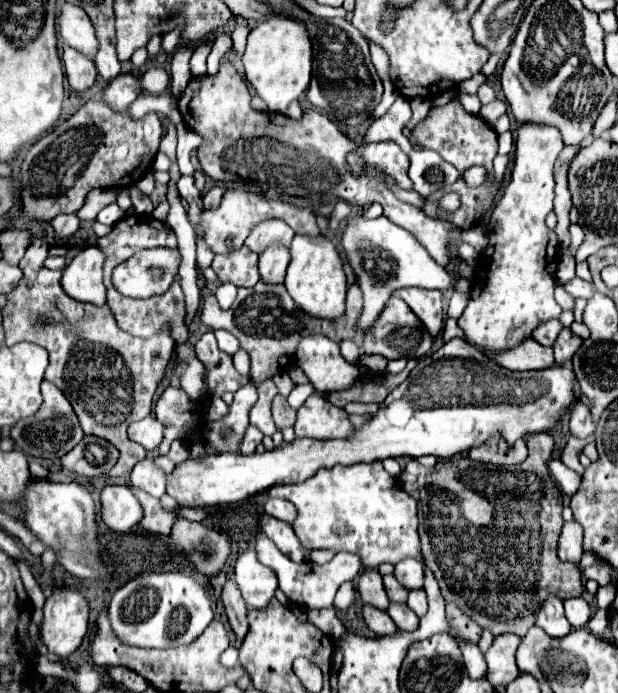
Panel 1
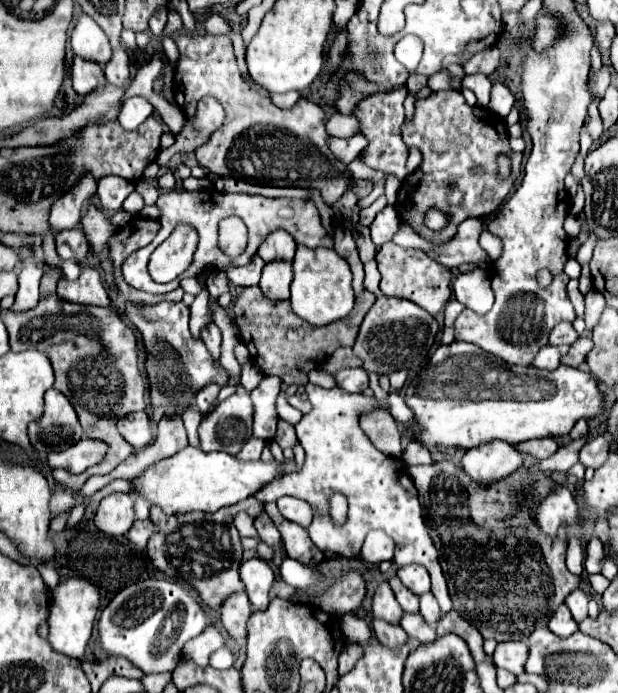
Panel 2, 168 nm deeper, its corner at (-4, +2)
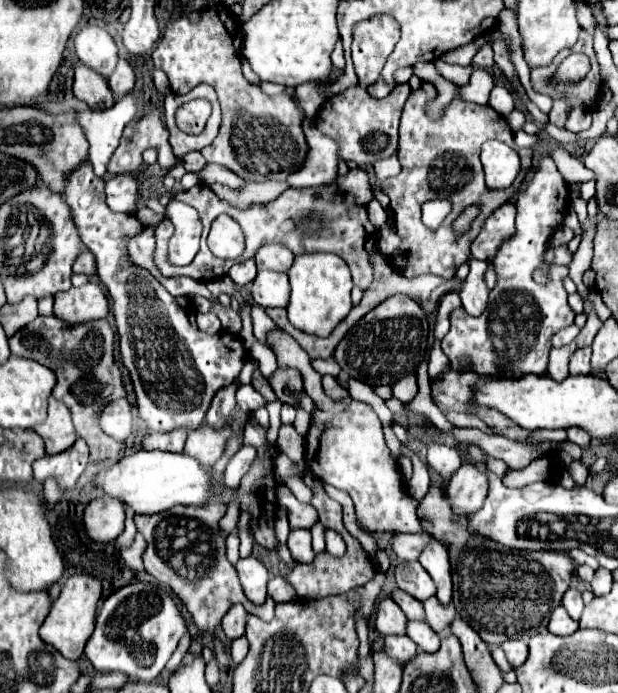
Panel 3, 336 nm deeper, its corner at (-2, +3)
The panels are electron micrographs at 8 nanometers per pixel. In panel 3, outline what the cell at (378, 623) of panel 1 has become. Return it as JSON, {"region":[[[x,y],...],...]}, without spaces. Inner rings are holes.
{"region":[[[390,635],[390,637],[386,637],[386,653],[388,653],[388,657],[392,657],[394,661],[404,665],[404,661],[410,661],[418,653],[418,647],[406,635],[404,637]]]}

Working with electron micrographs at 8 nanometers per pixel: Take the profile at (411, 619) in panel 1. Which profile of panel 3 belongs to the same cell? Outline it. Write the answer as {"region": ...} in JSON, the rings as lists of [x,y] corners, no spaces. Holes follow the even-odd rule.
{"region":[[[410,621],[408,623],[408,637],[420,647],[420,651],[434,653],[440,649],[440,635],[430,629],[424,621]]]}

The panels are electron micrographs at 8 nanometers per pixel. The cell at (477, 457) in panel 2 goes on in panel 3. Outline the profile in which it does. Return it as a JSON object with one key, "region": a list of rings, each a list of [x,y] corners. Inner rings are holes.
{"region":[[[464,461],[446,485],[446,501],[450,501],[454,513],[466,517],[476,513],[484,505],[486,493],[488,479],[474,467],[472,461]]]}

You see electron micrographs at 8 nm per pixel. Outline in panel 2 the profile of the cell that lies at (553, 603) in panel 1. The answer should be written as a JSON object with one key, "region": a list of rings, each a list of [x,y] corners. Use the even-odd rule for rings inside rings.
{"region":[[[562,604],[562,606],[558,606],[558,610],[552,614],[552,618],[550,618],[550,622],[548,622],[548,628],[550,628],[556,636],[564,638],[564,636],[574,634],[574,632],[578,630],[578,624],[574,622],[568,606]]]}

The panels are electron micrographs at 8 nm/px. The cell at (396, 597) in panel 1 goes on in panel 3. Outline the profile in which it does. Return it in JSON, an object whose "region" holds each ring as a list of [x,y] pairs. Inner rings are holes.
{"region":[[[396,589],[396,591],[392,593],[392,599],[398,603],[398,607],[406,613],[406,617],[408,617],[410,621],[412,621],[412,619],[416,619],[416,621],[422,621],[422,619],[424,619],[424,607],[422,607],[422,603],[416,601],[414,597],[410,597],[408,593]]]}

